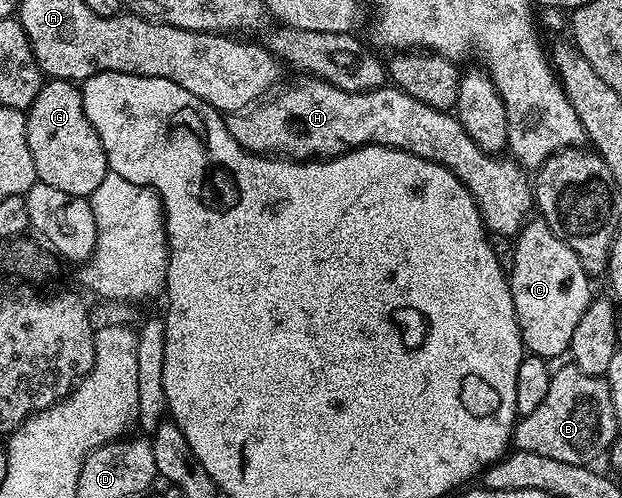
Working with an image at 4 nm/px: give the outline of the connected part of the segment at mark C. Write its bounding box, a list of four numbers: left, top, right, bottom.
[510,218,594,361]

